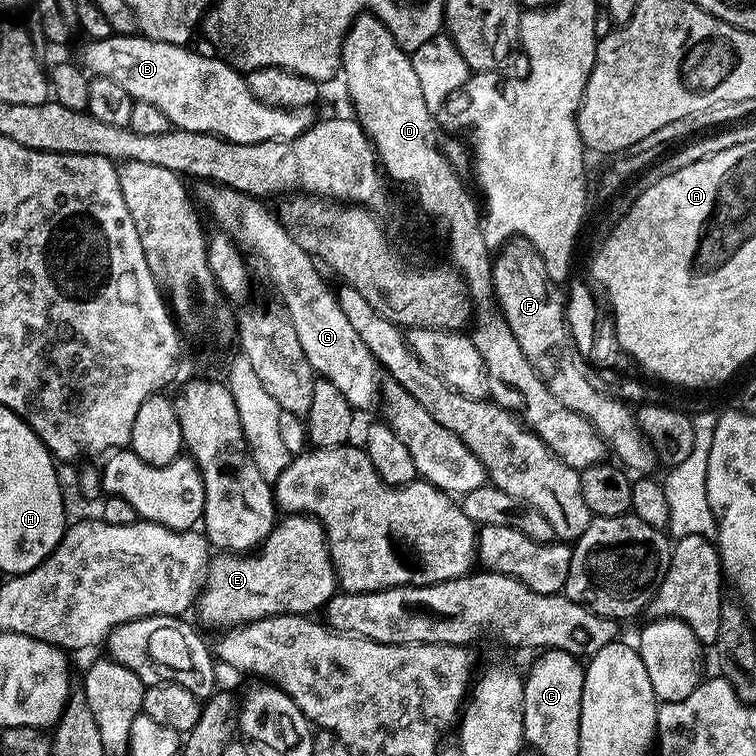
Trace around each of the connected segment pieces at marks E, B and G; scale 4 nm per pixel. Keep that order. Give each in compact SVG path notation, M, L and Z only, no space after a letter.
M288 514L277 519L264 543L251 554L216 554L208 565L206 587L198 597L200 620L216 630L239 628L267 616L306 616L323 609L337 595L336 571L330 558L324 526L313 516Z
M113 34L101 40L88 40L85 45L85 48L80 52L78 60L92 76L105 76L112 79L113 82L119 82L126 89L126 94L130 94L135 101L154 102L154 106L158 106L158 110L162 110L162 114L166 114L166 118L170 118L173 129L181 128L187 132L205 132L206 134L221 136L223 140L238 142L239 144L257 144L258 142L286 142L287 140L293 140L313 127L314 119L312 120L312 114L314 112L312 108L296 108L291 110L289 108L271 108L268 104L264 104L254 96L247 79L227 59L224 61L219 60L216 56L203 56L200 52L191 52L191 47L182 44L171 44L170 42L158 42L157 40L151 40L149 36L143 34L133 34L131 36L117 36Z
M204 182L199 187L199 203L201 205L204 203L208 207L209 214L220 223L217 225L227 232L245 253L253 252L264 263L264 272L268 275L269 282L276 287L277 294L280 295L281 302L279 301L279 303L282 305L283 311L288 313L290 322L294 322L298 342L302 342L302 350L306 350L306 358L310 358L310 366L316 372L317 377L324 377L332 382L345 395L346 400L352 404L354 409L372 408L375 404L377 407L382 400L380 364L374 358L374 354L370 354L366 342L362 342L362 338L358 338L354 326L350 326L350 318L346 318L346 314L342 314L342 306L337 293L331 292L327 282L320 277L321 269L314 257L306 250L302 250L302 246L298 246L298 242L294 242L292 235L284 229L284 223L280 221L279 215L273 209L271 212L264 205L267 203L263 199L248 196L233 188L226 188L222 184Z

